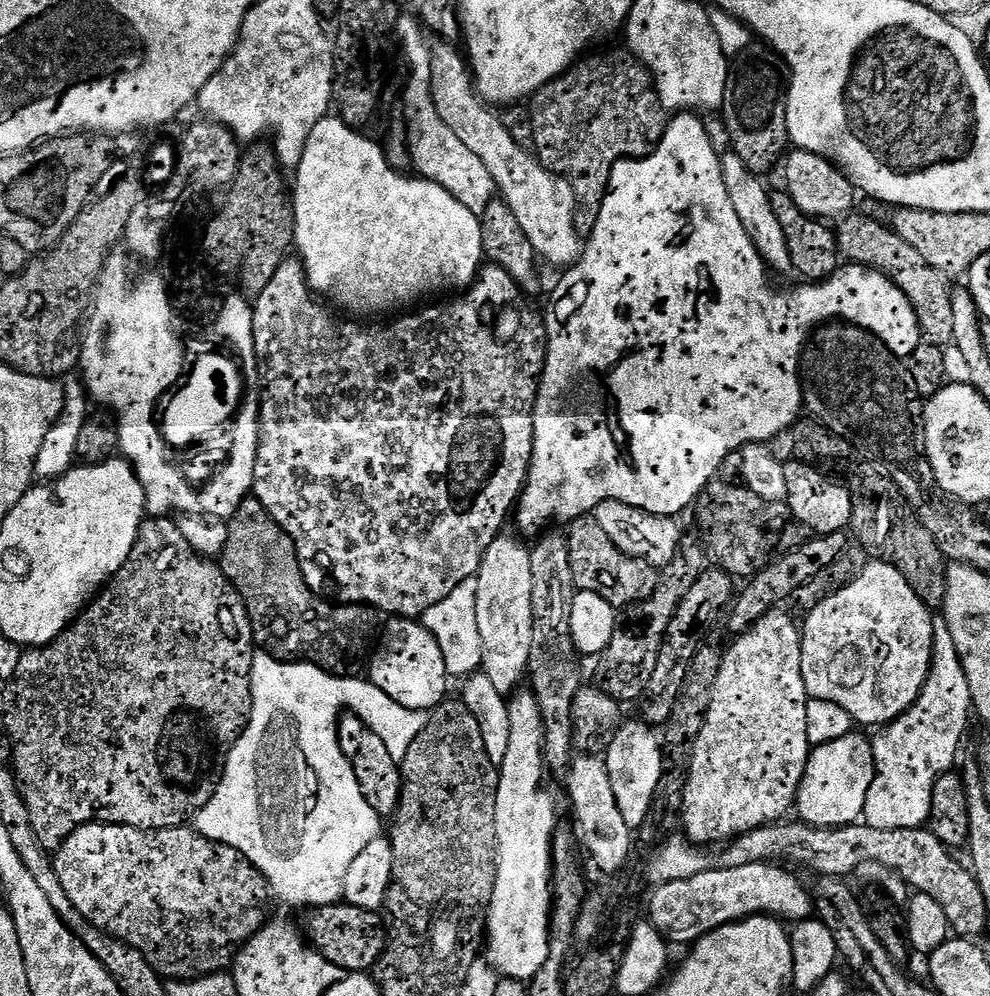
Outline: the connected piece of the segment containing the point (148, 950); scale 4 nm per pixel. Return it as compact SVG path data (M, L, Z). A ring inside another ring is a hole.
M93 822L81 824L73 832L67 833L63 839L65 840L58 854L55 854L53 864L58 880L66 891L67 897L70 898L72 906L77 907L79 913L84 915L98 930L108 932L114 939L124 940L130 947L141 951L148 959L150 966L164 978L190 980L221 971L225 966L233 963L234 953L237 949L247 944L261 928L265 927L266 921L269 919L269 917L267 918L268 900L270 901L268 879L252 867L250 858L246 858L241 852L226 846L222 842L214 842L210 838L206 838L201 832L196 831L195 827L131 828L125 824Z

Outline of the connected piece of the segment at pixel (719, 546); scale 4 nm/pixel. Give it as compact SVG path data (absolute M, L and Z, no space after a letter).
M722 480L712 481L697 497L694 512L704 524L714 521L710 526L712 532L708 540L711 546L708 550L711 557L713 554L717 559L717 565L733 578L748 580L773 559L781 545L777 532L782 531L786 524L793 523L793 518L785 501L765 501L747 486L737 486Z

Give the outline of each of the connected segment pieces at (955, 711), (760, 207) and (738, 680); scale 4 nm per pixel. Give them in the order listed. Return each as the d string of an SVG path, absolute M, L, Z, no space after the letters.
M936 618L932 621L932 664L928 668L928 677L922 686L922 690L918 694L918 698L910 705L905 712L899 716L897 720L893 720L891 724L883 729L884 732L880 737L872 740L872 753L874 754L874 762L876 763L876 777L870 786L870 794L866 794L866 806L862 817L863 823L874 827L876 830L910 830L911 828L922 828L928 824L928 815L930 814L930 802L934 794L934 786L936 779L943 772L953 771L956 755L960 752L960 743L964 740L964 731L968 728L968 715L973 715L972 699L970 698L970 682L966 682L966 670L962 670L962 662L958 654L958 646L954 646L954 637L950 634L950 626L943 618Z
M731 150L725 151L720 158L722 176L726 182L726 192L730 194L730 202L734 202L734 214L738 214L738 222L742 222L742 230L750 234L758 254L764 259L765 264L773 273L793 271L790 258L790 246L786 246L786 233L778 223L772 205L772 192L763 184L761 177L742 162L738 153Z
M773 610L758 618L746 632L739 633L736 640L724 652L722 670L718 670L718 682L714 682L714 690L710 698L710 710L706 714L706 722L702 726L702 734L698 734L698 742L692 751L692 765L688 767L688 781L684 787L684 802L682 817L684 816L683 835L695 844L721 844L736 839L748 831L766 827L785 819L788 811L793 811L796 803L796 793L800 791L800 783L808 765L810 745L807 740L806 708L810 699L806 690L806 682L802 682L802 646L800 645L801 629L788 610Z

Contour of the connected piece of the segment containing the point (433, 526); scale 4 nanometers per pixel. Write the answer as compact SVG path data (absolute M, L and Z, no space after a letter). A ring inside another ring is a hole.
M296 258L281 260L270 282L259 289L257 296L260 297L255 298L252 304L253 340L262 376L264 372L264 393L258 396L260 437L251 495L262 502L274 522L278 522L278 526L282 526L282 530L286 530L296 543L300 569L306 586L310 586L312 592L345 604L362 604L381 613L389 612L387 615L392 618L423 617L430 606L438 606L438 602L442 602L442 598L446 598L446 594L453 592L463 580L475 577L486 550L501 535L504 519L507 516L509 519L524 490L532 461L532 416L536 412L536 392L540 389L540 375L544 372L544 359L548 356L545 317L541 313L539 316L524 301L527 300L525 293L520 291L512 275L493 263L481 267L467 291L452 298L457 300L400 316L393 324L380 324L377 328L363 328L352 321L355 319L337 314L327 303L317 299L308 286L303 264Z

